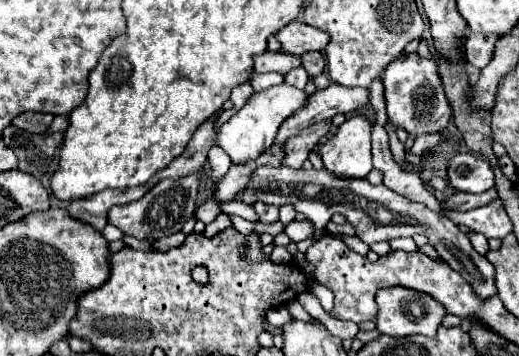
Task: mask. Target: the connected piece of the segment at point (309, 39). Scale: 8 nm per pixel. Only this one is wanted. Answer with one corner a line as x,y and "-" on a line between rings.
305,22
287,24
275,38
281,42
281,50
293,56
301,56
309,50
323,50
329,42
329,34
323,34
323,30
315,30

